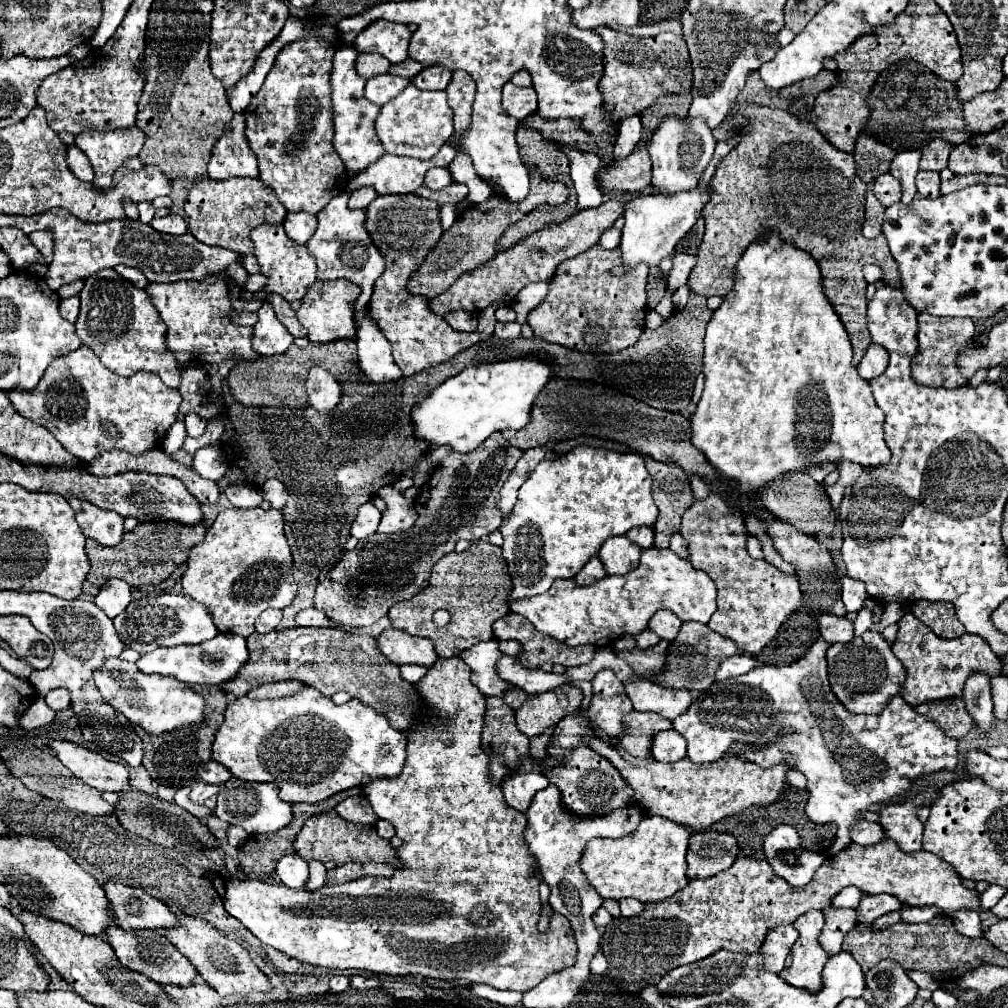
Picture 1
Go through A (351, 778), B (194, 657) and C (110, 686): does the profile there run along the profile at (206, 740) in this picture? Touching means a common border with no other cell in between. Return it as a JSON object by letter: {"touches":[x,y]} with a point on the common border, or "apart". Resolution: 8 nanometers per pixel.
{"A":{"touches":[217,731]},"B":{"touches":[205,683]},"C":{"touches":[181,727]}}

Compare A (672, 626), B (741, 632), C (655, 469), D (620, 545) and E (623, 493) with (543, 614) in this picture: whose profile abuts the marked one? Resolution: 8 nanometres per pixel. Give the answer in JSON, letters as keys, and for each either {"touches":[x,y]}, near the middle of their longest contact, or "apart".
{"A":{"touches":[667,610]},"B":{"touches":[712,581]},"C":{"touches":[660,547]},"D":{"touches":[630,570]},"E":{"touches":[542,592]}}

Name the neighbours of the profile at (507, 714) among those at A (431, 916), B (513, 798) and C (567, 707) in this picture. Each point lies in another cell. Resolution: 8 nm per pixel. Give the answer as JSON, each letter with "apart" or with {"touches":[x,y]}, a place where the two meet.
{"A":{"touches":[482,747]},"B":{"touches":[507,775]},"C":{"touches":[518,728]}}

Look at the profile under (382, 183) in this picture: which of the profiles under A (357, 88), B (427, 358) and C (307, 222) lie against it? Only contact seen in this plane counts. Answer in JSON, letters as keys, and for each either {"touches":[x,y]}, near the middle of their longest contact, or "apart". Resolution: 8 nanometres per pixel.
{"A":{"touches":[373,163]},"B":{"touches":[395,193]},"C":"apart"}

